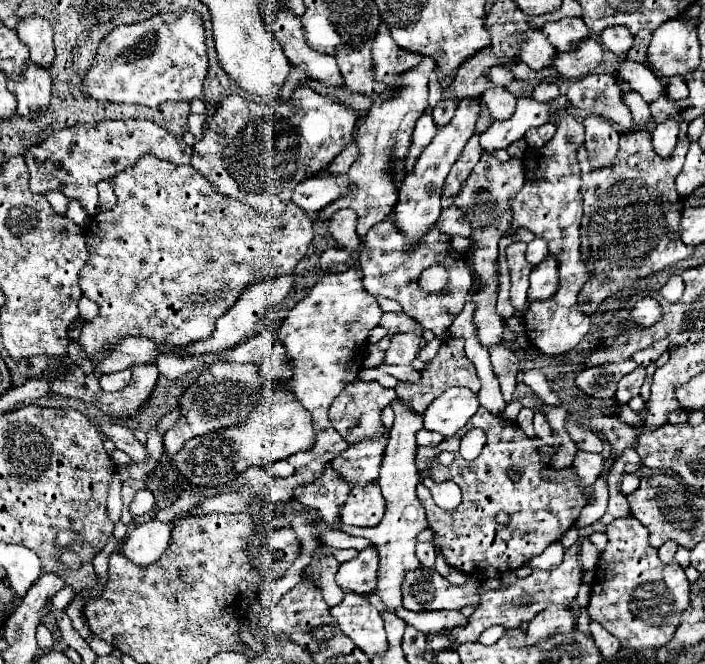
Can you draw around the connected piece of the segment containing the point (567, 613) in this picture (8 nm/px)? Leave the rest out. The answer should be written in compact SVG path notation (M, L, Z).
M548 606L546 610L538 612L528 626L528 640L530 644L548 638L550 634L564 634L574 630L576 620L574 620L574 612L568 606Z

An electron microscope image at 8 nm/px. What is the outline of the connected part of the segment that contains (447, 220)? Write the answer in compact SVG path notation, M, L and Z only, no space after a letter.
M450 206L446 210L442 210L436 228L442 230L444 234L460 234L464 238L470 238L472 234L472 226L470 222L462 216L462 212L458 210L458 206Z

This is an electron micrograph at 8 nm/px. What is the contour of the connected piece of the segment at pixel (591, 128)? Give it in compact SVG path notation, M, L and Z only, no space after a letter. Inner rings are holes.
M586 116L584 118L586 128L586 150L590 156L590 164L604 168L610 166L614 160L614 154L618 150L618 138L620 132L602 116Z

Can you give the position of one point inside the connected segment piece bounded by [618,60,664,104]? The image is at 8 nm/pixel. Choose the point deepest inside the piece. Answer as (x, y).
(640, 79)

